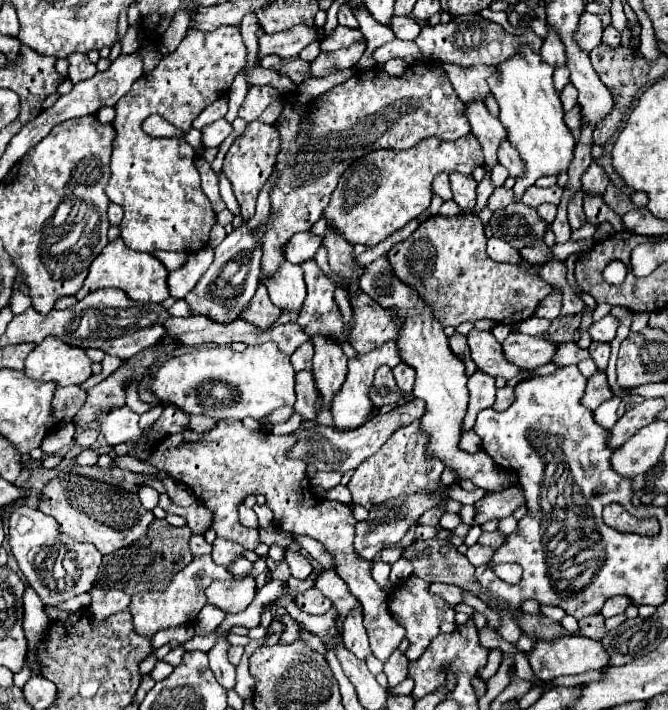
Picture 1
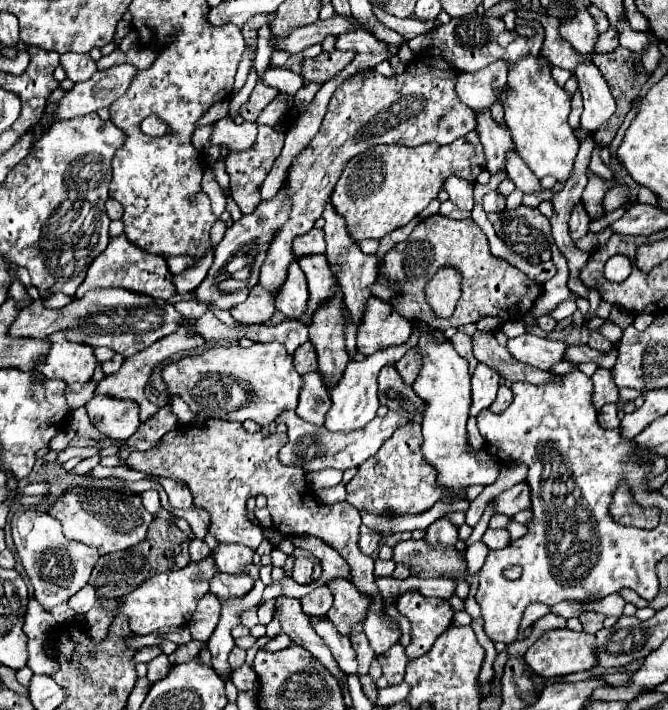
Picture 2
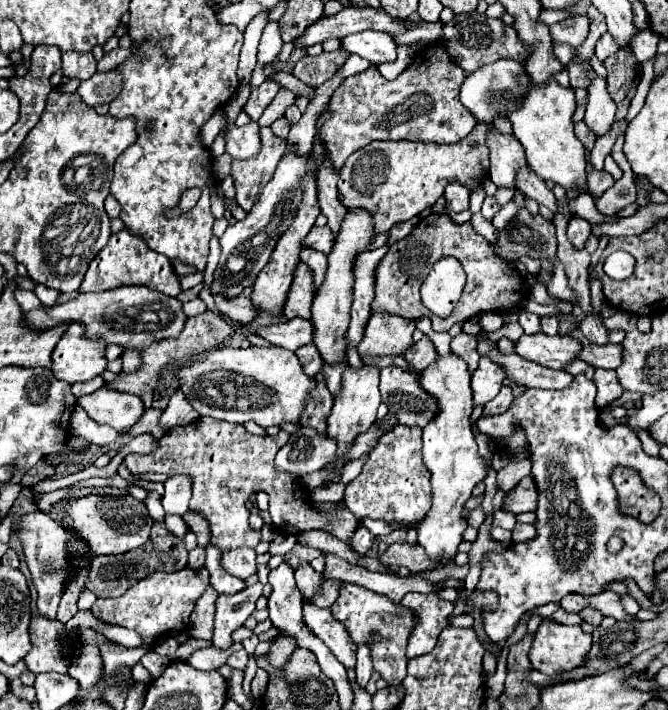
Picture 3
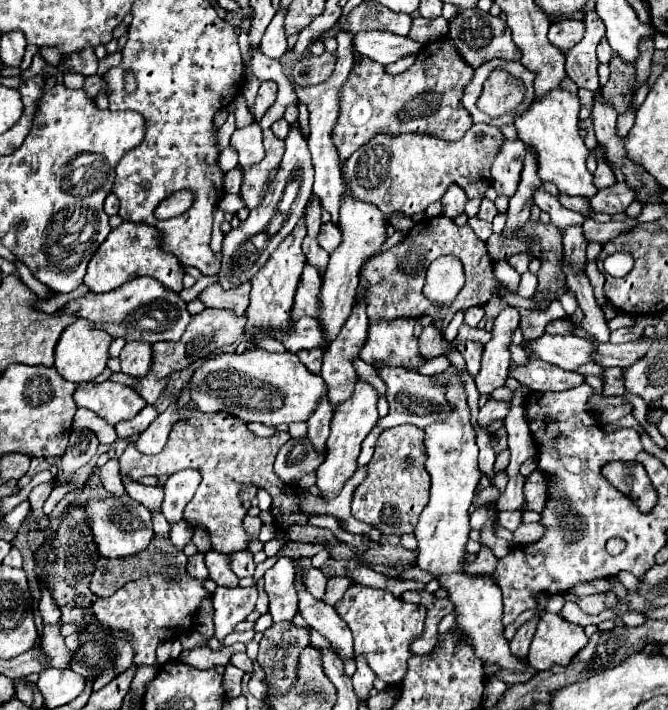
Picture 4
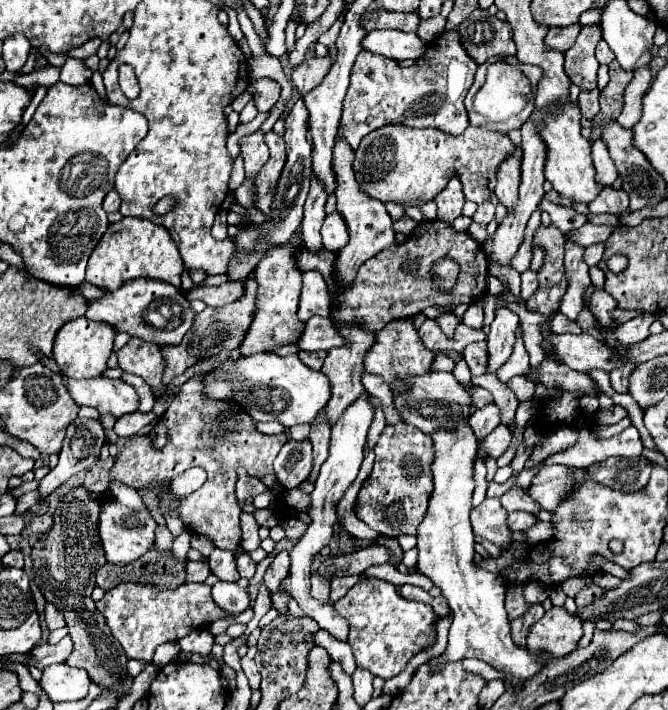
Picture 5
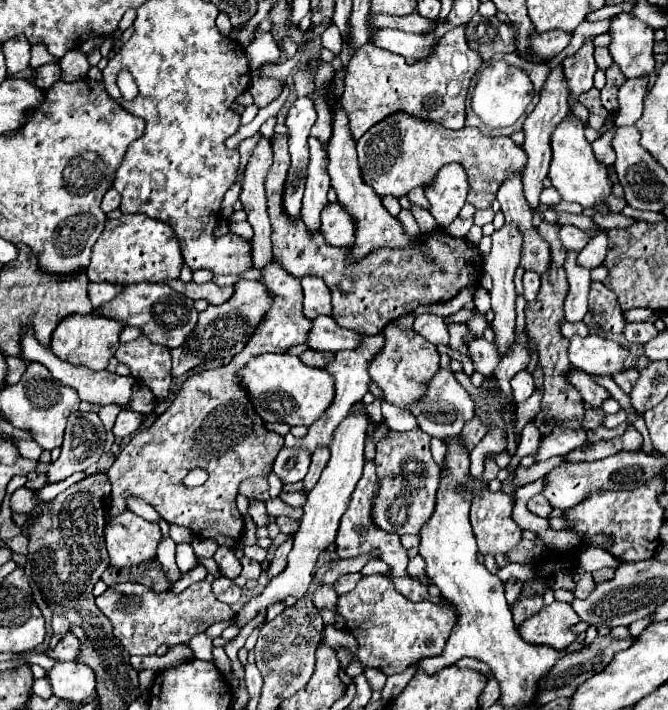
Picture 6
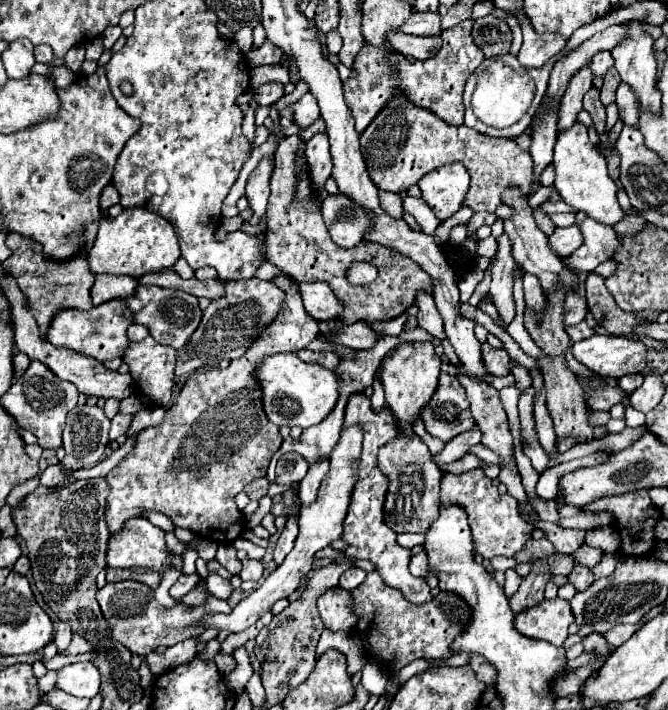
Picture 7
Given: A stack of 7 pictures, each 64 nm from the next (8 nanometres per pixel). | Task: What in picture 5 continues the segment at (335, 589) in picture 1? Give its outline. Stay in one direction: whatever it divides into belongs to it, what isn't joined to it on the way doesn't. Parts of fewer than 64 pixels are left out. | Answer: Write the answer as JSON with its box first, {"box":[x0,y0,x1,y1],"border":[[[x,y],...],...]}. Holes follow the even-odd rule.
{"box":[334,578,436,680],"border":[[[360,578],[344,598],[334,602],[334,608],[350,624],[348,644],[352,646],[356,664],[382,680],[398,676],[414,654],[436,642],[436,618],[432,608],[428,604],[404,600],[400,592],[384,580]]]}

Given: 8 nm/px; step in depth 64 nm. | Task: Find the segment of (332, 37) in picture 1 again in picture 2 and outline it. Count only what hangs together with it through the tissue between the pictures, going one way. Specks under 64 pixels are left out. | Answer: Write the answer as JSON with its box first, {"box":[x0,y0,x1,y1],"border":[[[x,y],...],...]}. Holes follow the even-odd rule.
{"box":[334,28,386,52],"border":[[[358,28],[358,30],[348,30],[336,36],[334,48],[336,50],[356,50],[356,52],[378,52],[378,50],[386,50],[386,44],[378,42],[372,34]]]}

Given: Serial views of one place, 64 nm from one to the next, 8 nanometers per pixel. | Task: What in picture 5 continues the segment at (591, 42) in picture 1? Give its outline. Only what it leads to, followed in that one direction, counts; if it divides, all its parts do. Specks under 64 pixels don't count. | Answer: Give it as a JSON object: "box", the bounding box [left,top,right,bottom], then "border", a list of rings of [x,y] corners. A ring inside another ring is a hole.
{"box":[546,24,582,52],"border":[[[572,24],[566,28],[550,28],[548,36],[546,36],[546,46],[556,48],[560,52],[566,52],[578,38],[582,26],[580,24]]]}

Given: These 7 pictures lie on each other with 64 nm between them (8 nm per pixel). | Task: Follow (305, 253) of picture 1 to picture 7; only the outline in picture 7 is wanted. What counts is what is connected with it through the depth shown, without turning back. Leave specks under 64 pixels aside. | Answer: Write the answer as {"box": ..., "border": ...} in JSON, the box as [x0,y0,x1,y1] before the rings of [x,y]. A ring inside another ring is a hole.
{"box":[320,194,368,248],"border":[[[344,194],[328,196],[322,202],[320,212],[328,228],[328,234],[336,246],[354,248],[364,240],[364,230],[368,228],[368,216],[356,210],[356,206],[352,206],[352,202],[344,198]]]}

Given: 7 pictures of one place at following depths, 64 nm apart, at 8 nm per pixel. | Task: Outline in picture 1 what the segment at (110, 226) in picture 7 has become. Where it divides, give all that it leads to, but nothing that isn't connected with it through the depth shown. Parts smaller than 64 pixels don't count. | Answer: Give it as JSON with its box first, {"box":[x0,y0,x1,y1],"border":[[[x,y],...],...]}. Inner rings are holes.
{"box":[76,238,170,304],"border":[[[118,238],[114,242],[108,242],[106,248],[100,252],[100,256],[92,262],[88,278],[82,286],[82,290],[78,290],[76,298],[82,300],[88,292],[94,292],[100,288],[118,288],[118,290],[124,290],[130,300],[158,304],[170,296],[166,278],[168,278],[168,270],[164,268],[164,264],[158,258],[154,258],[152,254],[146,254],[146,252],[128,250],[128,246],[124,246],[124,242]]]}

